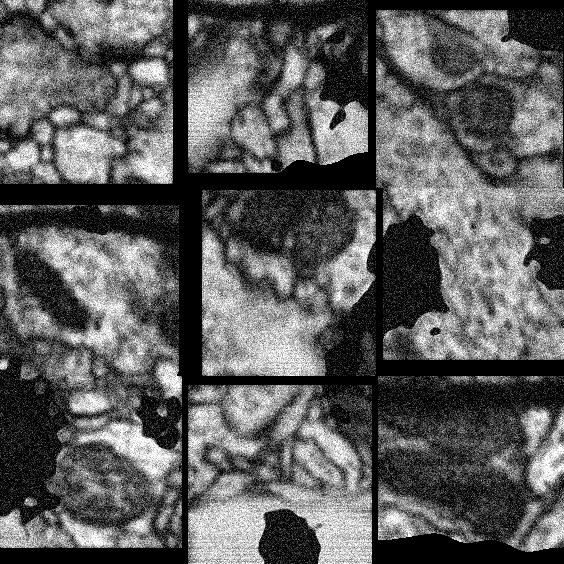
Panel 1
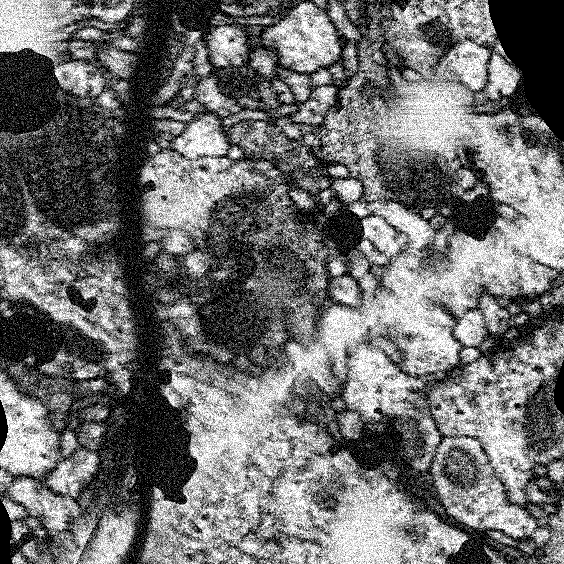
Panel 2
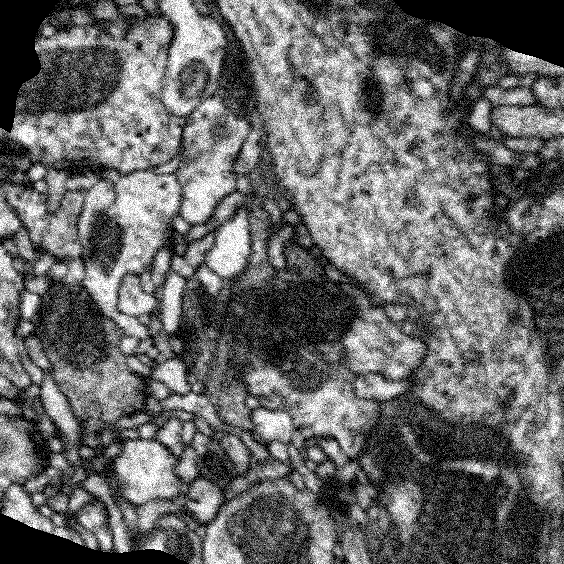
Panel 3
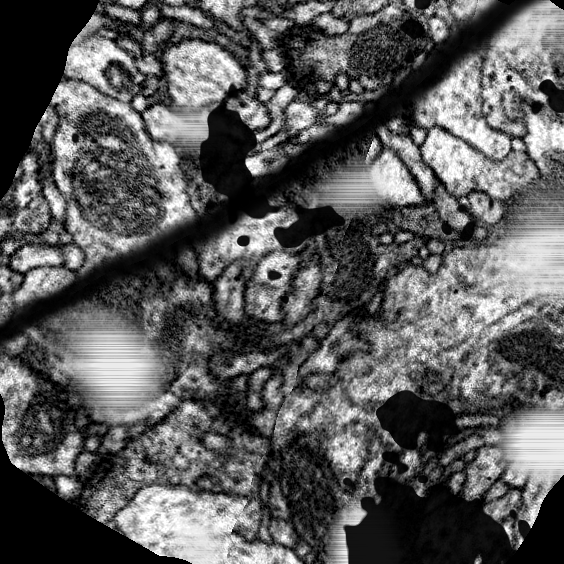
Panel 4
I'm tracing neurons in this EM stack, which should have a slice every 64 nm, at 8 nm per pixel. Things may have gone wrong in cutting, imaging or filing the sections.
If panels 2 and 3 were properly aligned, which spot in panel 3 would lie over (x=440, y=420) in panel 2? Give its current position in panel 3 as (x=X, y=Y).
(x=177, y=129)

